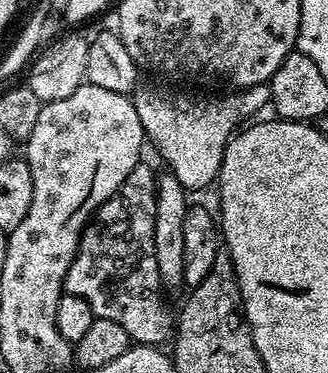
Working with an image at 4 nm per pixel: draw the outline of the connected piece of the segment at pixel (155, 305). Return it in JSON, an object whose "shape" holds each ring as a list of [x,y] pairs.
{"shape":[[[141,163],[126,175],[122,187],[106,203],[96,210],[89,226],[80,238],[80,250],[70,263],[70,271],[64,280],[64,291],[90,303],[93,318],[114,319],[128,332],[137,345],[163,346],[174,337],[174,309],[164,302],[165,290],[158,275],[158,259],[154,259],[154,215],[156,214],[157,170]]]}

